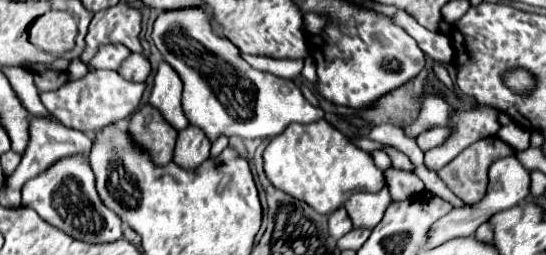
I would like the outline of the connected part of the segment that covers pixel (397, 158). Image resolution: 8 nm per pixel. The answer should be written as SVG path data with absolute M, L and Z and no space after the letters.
M385 147L383 151L389 155L389 159L391 159L393 167L397 167L397 169L409 169L409 171L413 171L413 165L411 165L411 161L409 161L409 159L407 159L407 155L405 155L405 153L401 153L399 149L395 149L395 147Z

